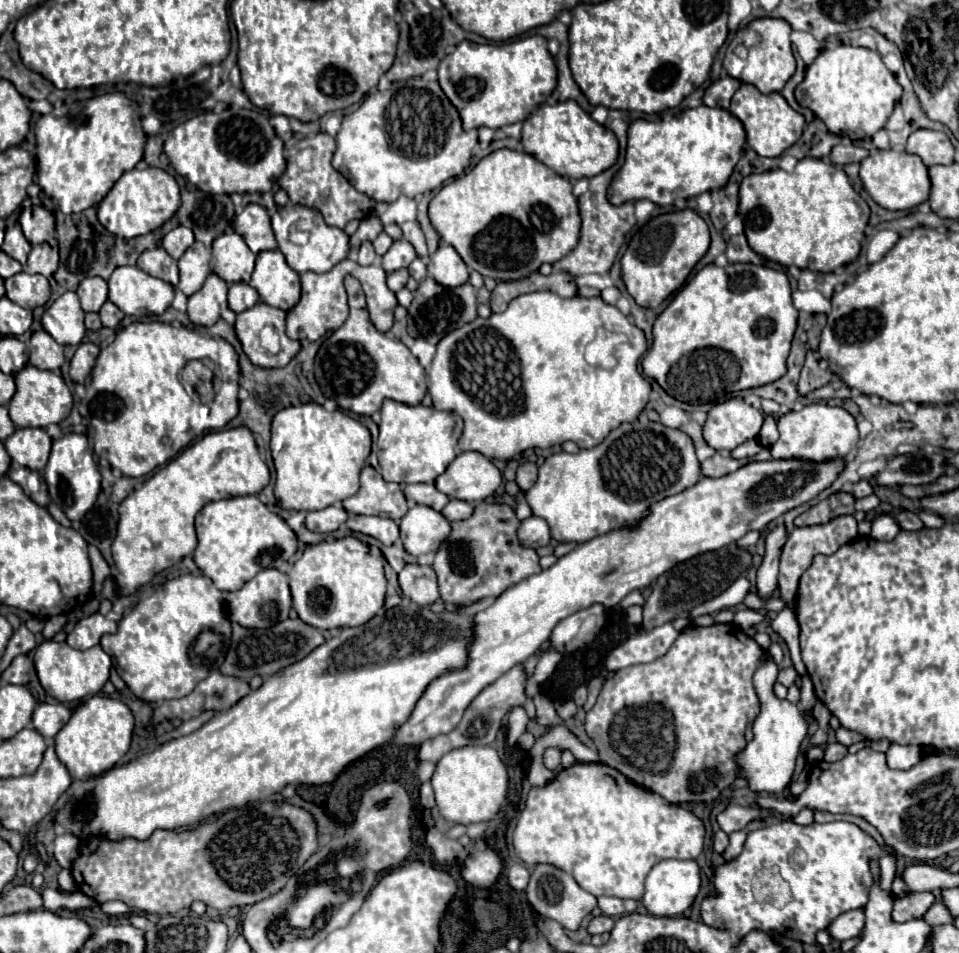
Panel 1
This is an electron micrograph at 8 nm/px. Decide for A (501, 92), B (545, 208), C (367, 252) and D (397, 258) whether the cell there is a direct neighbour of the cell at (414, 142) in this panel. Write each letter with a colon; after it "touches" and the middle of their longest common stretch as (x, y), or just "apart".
A: touches (454, 106)
B: touches (454, 178)
C: apart
D: apart

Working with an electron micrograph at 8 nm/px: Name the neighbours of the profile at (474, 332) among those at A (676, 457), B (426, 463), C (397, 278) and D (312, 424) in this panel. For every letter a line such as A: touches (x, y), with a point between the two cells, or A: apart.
A: touches (612, 429)
B: touches (456, 415)
C: apart
D: apart

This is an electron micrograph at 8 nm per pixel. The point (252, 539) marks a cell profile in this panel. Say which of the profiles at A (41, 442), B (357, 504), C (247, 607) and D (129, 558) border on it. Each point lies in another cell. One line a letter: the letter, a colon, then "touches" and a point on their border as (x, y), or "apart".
A: apart
B: apart
C: touches (253, 577)
D: touches (207, 503)

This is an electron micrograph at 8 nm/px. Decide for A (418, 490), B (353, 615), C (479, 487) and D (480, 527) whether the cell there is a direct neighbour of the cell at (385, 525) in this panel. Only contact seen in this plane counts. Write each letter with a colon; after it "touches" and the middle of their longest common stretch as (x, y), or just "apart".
A: apart
B: touches (373, 537)
C: apart
D: apart

